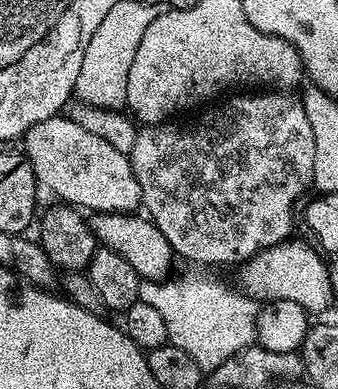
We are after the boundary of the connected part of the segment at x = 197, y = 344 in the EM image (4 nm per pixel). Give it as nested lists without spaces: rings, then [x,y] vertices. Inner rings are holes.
[[[176,276],[163,280],[142,279],[139,286],[139,298],[153,307],[167,325],[170,344],[191,354],[202,370],[212,370],[256,341],[258,301],[209,276]]]

